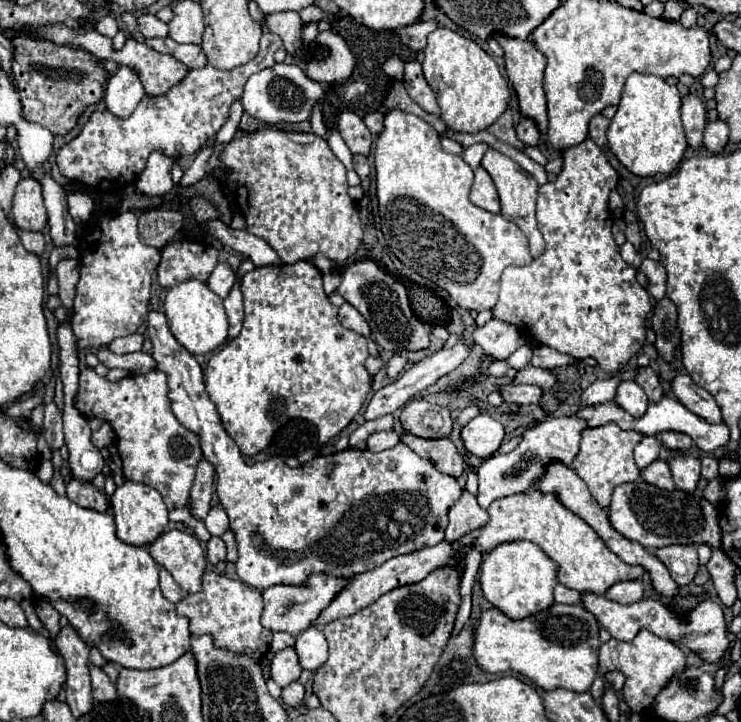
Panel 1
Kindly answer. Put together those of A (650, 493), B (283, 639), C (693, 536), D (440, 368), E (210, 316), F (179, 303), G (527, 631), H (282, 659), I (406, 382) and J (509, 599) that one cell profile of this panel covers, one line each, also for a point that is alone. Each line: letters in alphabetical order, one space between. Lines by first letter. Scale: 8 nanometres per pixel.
A C
B
D I
E F
G
H
J

